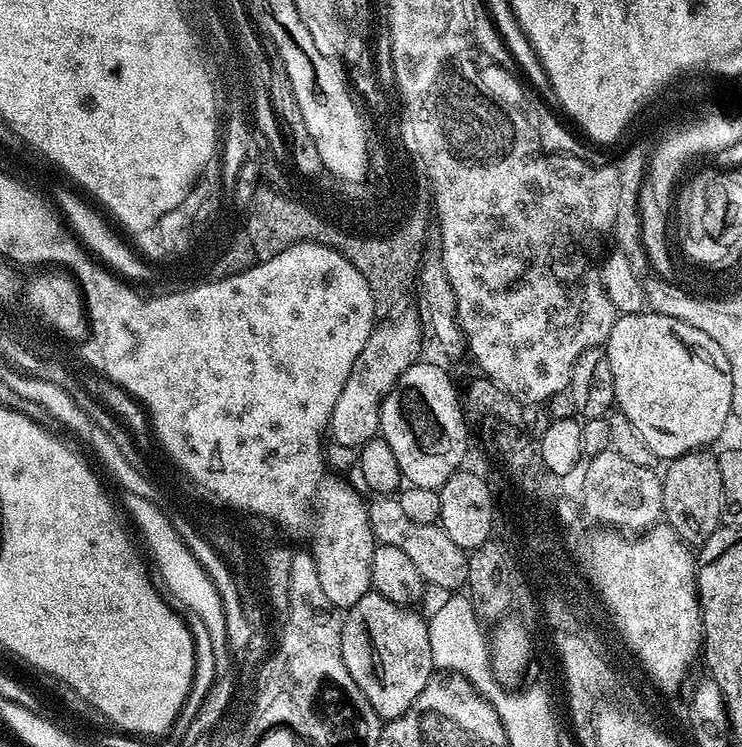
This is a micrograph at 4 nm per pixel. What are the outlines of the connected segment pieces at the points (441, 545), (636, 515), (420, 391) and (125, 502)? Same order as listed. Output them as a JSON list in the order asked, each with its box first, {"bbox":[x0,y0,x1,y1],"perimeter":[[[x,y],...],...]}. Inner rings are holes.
[{"bbox":[367,494,468,590],"perimeter":[[[380,494],[377,500],[367,501],[368,517],[372,533],[376,536],[377,544],[386,546],[398,546],[409,556],[410,562],[418,566],[418,574],[423,578],[425,585],[436,588],[452,588],[448,590],[460,590],[468,582],[468,552],[462,546],[457,546],[446,534],[446,530],[439,523],[423,524],[414,522],[402,514],[402,506],[399,499],[388,494]]]},{"bbox":[582,449,664,534],"perimeter":[[[613,449],[589,457],[587,464],[583,469],[582,504],[592,519],[606,524],[605,527],[632,534],[643,533],[659,523],[664,510],[664,485],[655,469],[638,466]]]},{"bbox":[379,362,468,488],"perimeter":[[[429,362],[412,364],[398,378],[395,386],[384,396],[380,404],[379,435],[388,443],[390,450],[394,450],[394,458],[398,458],[400,475],[411,486],[426,486],[427,488],[441,488],[446,481],[461,467],[464,451],[468,448],[468,429],[462,396],[448,377],[449,373],[438,365]]]},{"bbox":[122,493,234,674],"perimeter":[[[127,493],[122,500],[123,511],[126,510],[132,515],[132,520],[136,523],[136,528],[140,531],[153,562],[156,563],[155,575],[158,580],[160,575],[159,583],[166,592],[168,587],[167,595],[181,596],[185,606],[189,608],[187,611],[193,616],[202,618],[202,622],[205,623],[206,631],[210,634],[210,647],[214,650],[216,674],[233,674],[234,663],[230,646],[226,642],[226,618],[222,611],[222,598],[218,598],[218,590],[214,590],[214,582],[210,582],[210,574],[202,570],[202,562],[198,562],[198,558],[190,554],[186,542],[182,542],[178,530],[172,525],[172,516],[164,513],[156,504],[158,503],[155,499],[142,497],[139,493]]]}]

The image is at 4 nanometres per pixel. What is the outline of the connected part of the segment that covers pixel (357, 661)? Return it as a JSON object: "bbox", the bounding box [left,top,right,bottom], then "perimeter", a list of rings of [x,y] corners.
{"bbox":[342,590,434,722],"perimeter":[[[369,590],[362,598],[358,598],[353,608],[347,609],[344,618],[342,658],[346,662],[346,670],[350,670],[350,678],[358,682],[362,694],[366,694],[370,706],[374,706],[374,710],[384,722],[406,714],[406,710],[414,706],[418,694],[426,690],[434,675],[428,621],[423,615],[420,617],[416,610],[412,606],[390,602],[390,598],[378,594],[375,590]]]}

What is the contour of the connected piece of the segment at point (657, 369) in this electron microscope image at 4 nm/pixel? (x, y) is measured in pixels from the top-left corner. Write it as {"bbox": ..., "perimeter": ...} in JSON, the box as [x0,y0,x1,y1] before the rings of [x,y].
{"bbox":[606,312,726,462],"perimeter":[[[625,312],[617,315],[614,330],[610,330],[606,353],[613,375],[615,407],[630,420],[634,429],[646,442],[646,446],[661,461],[671,462],[689,452],[707,449],[726,429],[722,427],[722,374],[710,368],[710,364],[692,360],[688,352],[674,350],[674,338],[662,336],[658,328],[658,313]]]}

